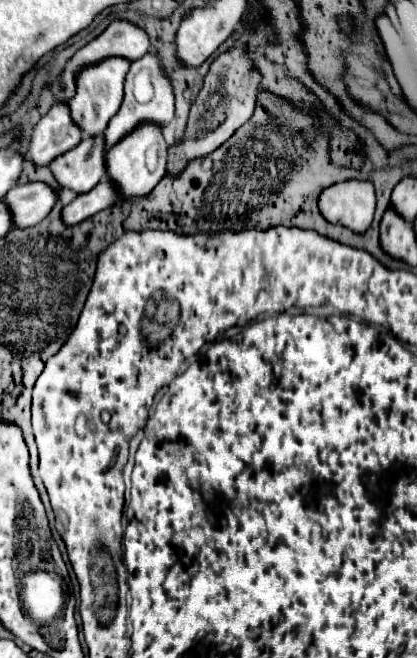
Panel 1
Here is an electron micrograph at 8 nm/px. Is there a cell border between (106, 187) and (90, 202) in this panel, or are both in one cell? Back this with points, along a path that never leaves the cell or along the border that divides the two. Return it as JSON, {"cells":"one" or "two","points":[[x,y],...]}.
{"cells":"one","points":[[103,200]]}

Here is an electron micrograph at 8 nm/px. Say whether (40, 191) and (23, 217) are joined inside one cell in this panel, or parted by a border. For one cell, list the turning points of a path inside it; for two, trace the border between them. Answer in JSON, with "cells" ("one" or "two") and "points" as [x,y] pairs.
{"cells":"one","points":[[33,204]]}

